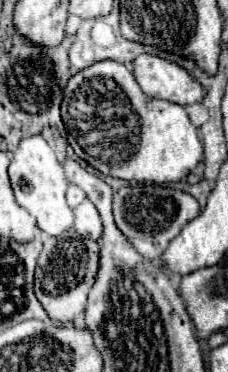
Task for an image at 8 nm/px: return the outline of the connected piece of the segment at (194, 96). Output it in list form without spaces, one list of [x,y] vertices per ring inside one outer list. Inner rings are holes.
[[[139,54],[133,66],[135,80],[147,96],[189,106],[201,102],[207,94],[207,90],[183,66],[167,58]]]

